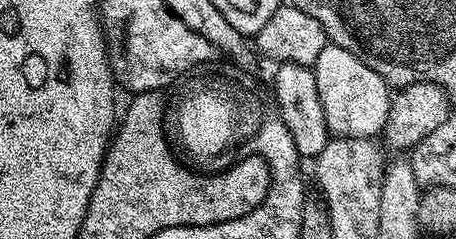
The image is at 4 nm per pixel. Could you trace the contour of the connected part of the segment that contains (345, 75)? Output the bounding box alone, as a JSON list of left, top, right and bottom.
[312,43,392,139]

